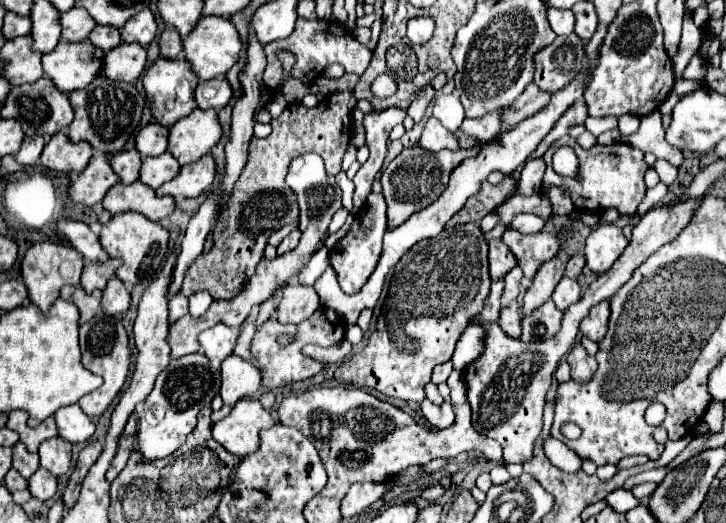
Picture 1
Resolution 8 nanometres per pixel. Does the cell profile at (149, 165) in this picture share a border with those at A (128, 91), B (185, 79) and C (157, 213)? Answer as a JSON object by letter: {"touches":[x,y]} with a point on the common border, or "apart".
{"A":"apart","B":"apart","C":{"touches":[146,184]}}

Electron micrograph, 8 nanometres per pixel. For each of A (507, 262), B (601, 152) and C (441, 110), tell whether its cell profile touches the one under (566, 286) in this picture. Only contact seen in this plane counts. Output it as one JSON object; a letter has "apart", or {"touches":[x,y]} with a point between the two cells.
{"A":"apart","B":"apart","C":"apart"}

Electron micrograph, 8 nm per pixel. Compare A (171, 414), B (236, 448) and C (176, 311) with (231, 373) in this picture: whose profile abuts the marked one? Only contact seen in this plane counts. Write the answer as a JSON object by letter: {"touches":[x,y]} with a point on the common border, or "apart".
{"A":{"touches":[220,381]},"B":{"touches":[243,398]},"C":"apart"}

